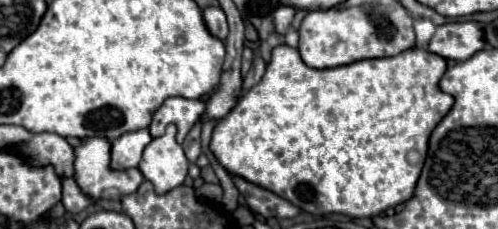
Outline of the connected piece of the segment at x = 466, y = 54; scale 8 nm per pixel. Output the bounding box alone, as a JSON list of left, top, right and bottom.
[426,21,482,61]

